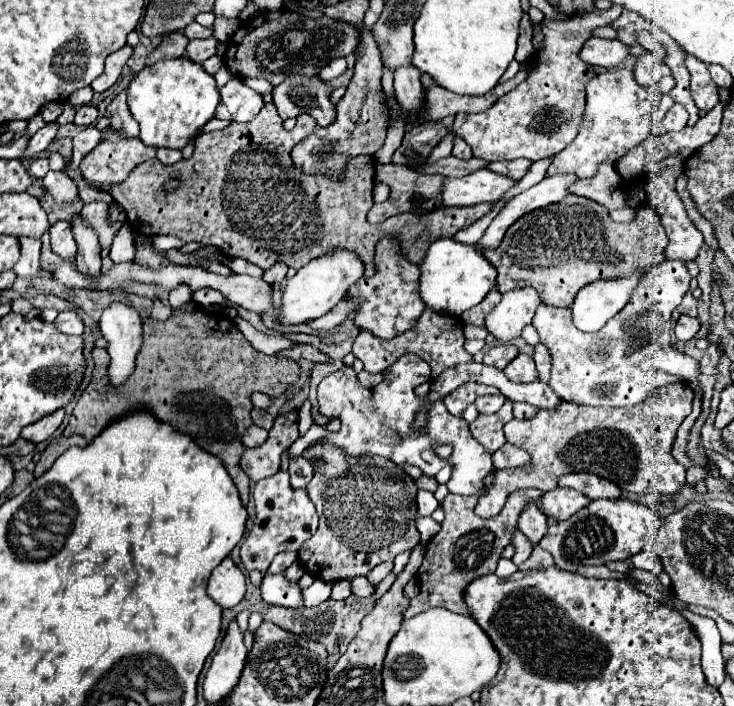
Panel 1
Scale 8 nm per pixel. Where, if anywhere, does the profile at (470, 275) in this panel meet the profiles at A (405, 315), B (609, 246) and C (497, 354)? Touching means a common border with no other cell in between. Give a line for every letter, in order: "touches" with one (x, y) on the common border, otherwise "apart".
A: touches (419, 287)
B: touches (492, 267)
C: apart

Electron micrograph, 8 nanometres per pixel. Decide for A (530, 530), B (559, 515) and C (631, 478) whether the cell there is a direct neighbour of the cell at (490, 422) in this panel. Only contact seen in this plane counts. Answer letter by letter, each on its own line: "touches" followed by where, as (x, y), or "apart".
A: apart
B: apart
C: touches (503, 429)

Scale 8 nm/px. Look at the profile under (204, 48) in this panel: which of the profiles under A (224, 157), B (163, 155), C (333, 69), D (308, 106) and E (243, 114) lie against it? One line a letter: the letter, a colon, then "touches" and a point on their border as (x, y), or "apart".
A: apart
B: apart
C: apart
D: apart
E: apart

